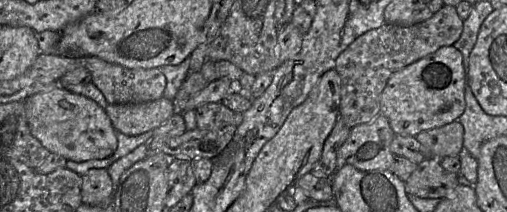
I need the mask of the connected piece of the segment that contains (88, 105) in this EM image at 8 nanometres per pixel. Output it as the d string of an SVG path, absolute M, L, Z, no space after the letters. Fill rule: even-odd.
M60 85L24 100L31 134L50 152L67 161L84 162L111 156L118 146L116 130L103 109L94 100L75 94Z

